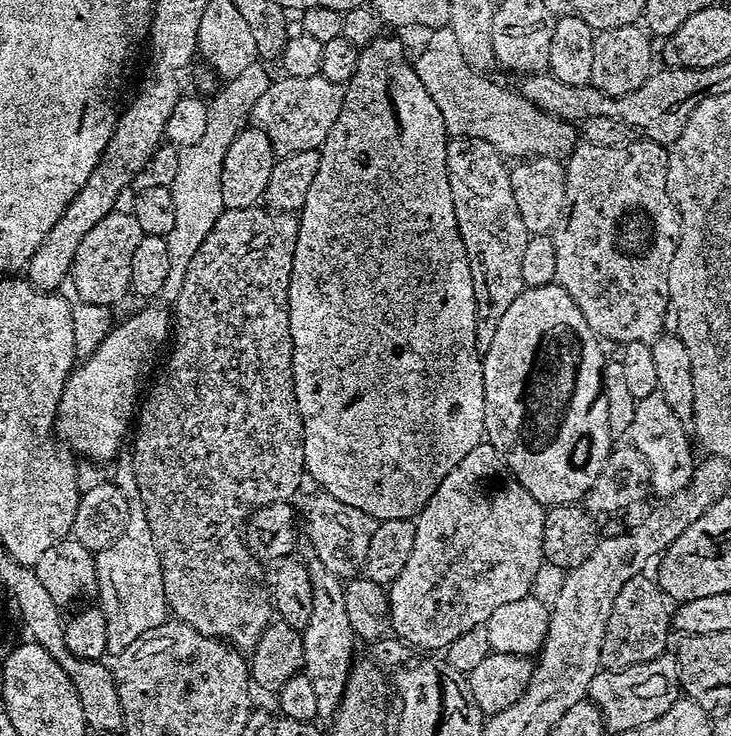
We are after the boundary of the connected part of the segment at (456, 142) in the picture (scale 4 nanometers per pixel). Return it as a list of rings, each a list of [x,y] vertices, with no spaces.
[[[461,136],[449,139],[448,142],[448,177],[454,194],[456,217],[460,226],[460,236],[468,248],[469,257],[474,258],[478,265],[478,276],[482,281],[482,296],[488,301],[477,303],[476,306],[476,335],[481,349],[487,350],[490,342],[494,342],[494,330],[498,330],[498,322],[502,322],[502,314],[509,308],[510,302],[518,298],[526,285],[522,278],[522,258],[526,251],[529,230],[522,220],[522,210],[515,198],[510,168],[506,165],[505,157],[490,142],[474,136]]]

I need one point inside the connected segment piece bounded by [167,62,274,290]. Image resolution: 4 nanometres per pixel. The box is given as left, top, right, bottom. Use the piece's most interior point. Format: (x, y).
(199, 199)

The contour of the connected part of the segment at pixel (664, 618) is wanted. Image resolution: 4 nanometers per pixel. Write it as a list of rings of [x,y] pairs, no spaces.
[[[637,574],[618,590],[618,598],[614,598],[614,610],[610,610],[610,622],[606,622],[606,634],[604,635],[604,655],[605,661],[609,660],[609,665],[623,666],[626,664],[637,664],[638,662],[649,660],[655,656],[665,655],[668,644],[668,635],[674,629],[674,600],[669,596],[668,589],[663,583],[651,580],[648,574]]]

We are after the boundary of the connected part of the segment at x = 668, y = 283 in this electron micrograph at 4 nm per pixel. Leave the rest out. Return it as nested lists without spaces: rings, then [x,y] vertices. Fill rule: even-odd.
[[[643,138],[644,140],[628,140],[625,144],[606,144],[597,142],[595,139],[581,139],[567,153],[566,167],[566,209],[563,216],[556,221],[554,231],[551,233],[554,238],[554,246],[558,254],[558,266],[556,267],[555,279],[566,282],[566,287],[576,297],[580,308],[586,314],[590,326],[595,328],[597,333],[612,332],[612,336],[619,342],[630,340],[647,340],[661,335],[665,327],[664,315],[668,312],[668,295],[674,292],[674,265],[676,263],[676,251],[680,241],[680,206],[676,203],[674,189],[668,175],[668,161],[670,152],[665,145],[655,138]]]

